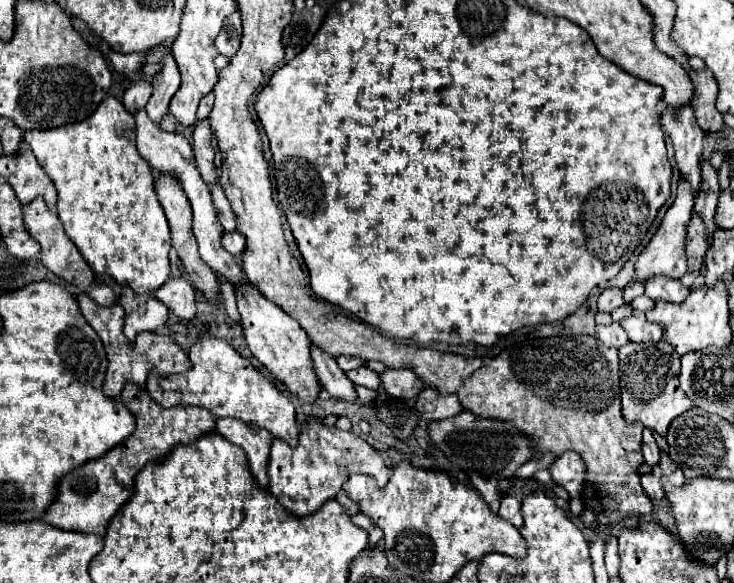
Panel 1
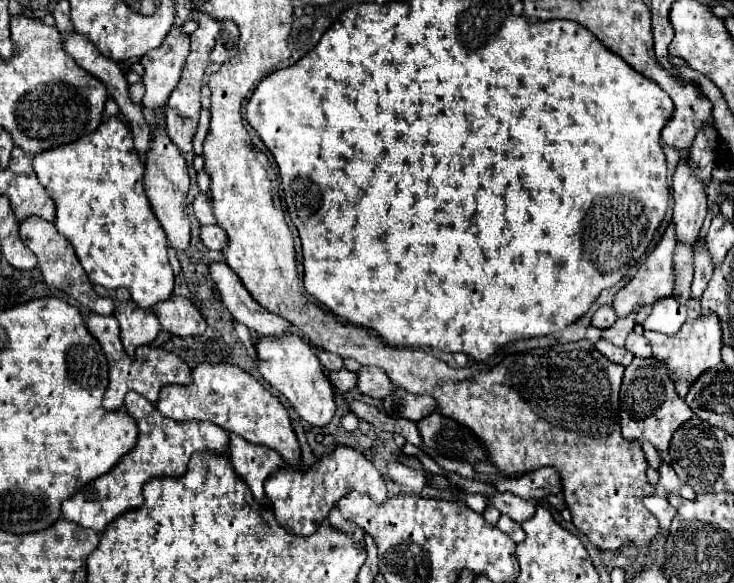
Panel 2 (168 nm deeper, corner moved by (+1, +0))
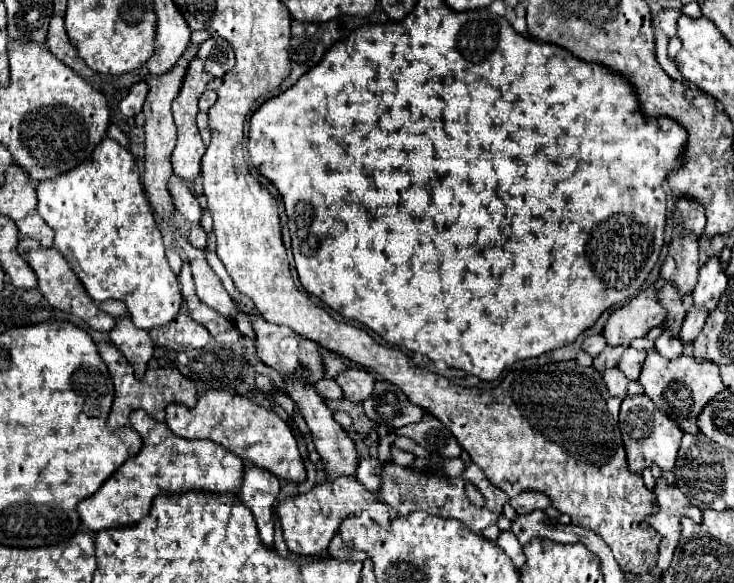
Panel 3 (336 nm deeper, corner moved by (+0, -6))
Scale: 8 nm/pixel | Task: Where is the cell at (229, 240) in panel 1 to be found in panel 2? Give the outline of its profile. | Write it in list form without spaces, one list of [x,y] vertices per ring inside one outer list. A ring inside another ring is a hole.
[[[219,225],[201,227],[201,229],[199,229],[199,237],[201,237],[201,243],[203,243],[207,249],[217,249],[217,251],[221,251],[221,249],[227,245],[227,235],[225,235],[225,231],[223,231]]]

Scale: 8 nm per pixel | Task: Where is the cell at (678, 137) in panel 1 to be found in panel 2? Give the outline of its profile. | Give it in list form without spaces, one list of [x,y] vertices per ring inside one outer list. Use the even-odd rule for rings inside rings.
[[[683,155],[683,161],[673,175],[673,191],[673,223],[677,243],[695,245],[707,215],[707,195],[699,177],[695,177],[689,167],[689,155]]]

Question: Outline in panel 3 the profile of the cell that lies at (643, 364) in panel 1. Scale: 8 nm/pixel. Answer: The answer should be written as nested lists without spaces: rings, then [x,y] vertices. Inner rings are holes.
[[[644,393],[628,395],[622,401],[620,431],[622,431],[622,441],[626,447],[630,471],[644,471],[650,465],[658,465],[660,469],[666,469],[666,471],[670,471],[674,467],[676,453],[678,453],[684,431],[674,419],[670,419],[664,411],[660,411],[648,395],[644,395]]]

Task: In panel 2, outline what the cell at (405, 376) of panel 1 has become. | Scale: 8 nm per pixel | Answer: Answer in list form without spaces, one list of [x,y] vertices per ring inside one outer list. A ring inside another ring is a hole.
[[[361,367],[357,371],[357,389],[373,399],[387,397],[393,389],[393,383],[387,379],[387,375],[377,367]]]

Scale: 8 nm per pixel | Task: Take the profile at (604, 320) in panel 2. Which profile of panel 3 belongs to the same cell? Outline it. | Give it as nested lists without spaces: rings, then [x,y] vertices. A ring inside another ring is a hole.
[[[594,333],[594,335],[586,337],[584,343],[582,343],[582,349],[588,351],[592,357],[596,357],[604,347],[606,347],[606,339],[604,339],[602,333]]]

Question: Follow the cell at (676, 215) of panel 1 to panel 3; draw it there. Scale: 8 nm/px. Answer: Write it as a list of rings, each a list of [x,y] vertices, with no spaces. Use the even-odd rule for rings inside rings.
[[[650,285],[638,297],[612,311],[604,327],[608,345],[632,343],[632,339],[636,337],[646,337],[650,327],[662,325],[662,321],[666,319],[666,309],[660,305],[656,291],[658,289]]]

